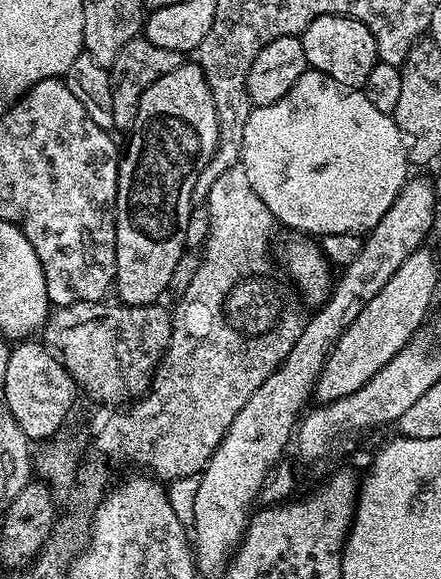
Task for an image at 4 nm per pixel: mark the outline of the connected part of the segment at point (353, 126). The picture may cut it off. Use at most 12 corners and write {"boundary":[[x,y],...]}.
{"boundary":[[307,70],[245,121],[292,232],[366,233],[409,178],[394,118]]}

